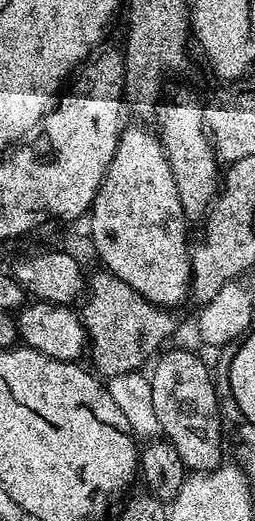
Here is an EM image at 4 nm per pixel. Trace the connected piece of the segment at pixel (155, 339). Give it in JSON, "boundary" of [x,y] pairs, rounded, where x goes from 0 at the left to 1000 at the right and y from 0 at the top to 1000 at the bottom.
{"boundary":[[[388,518],[361,537],[353,532],[337,539],[322,583],[318,605],[349,655],[349,691],[357,683],[361,695],[373,697],[369,712],[404,726],[549,712],[565,704],[557,699],[588,683],[608,687],[627,681],[631,670],[643,666],[635,660],[686,637],[686,614],[671,608],[682,605],[659,593],[627,591],[624,585],[584,580],[553,564],[537,564],[537,557],[522,557],[522,549],[475,541],[475,534],[459,534],[439,522],[416,518]]]}

